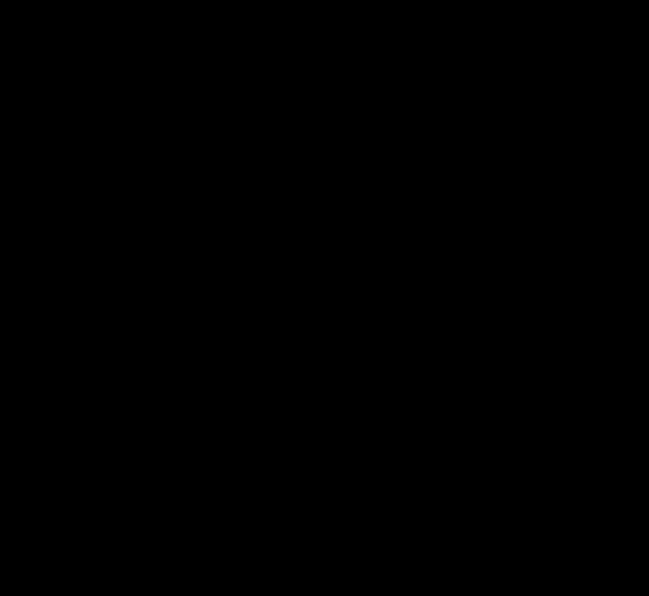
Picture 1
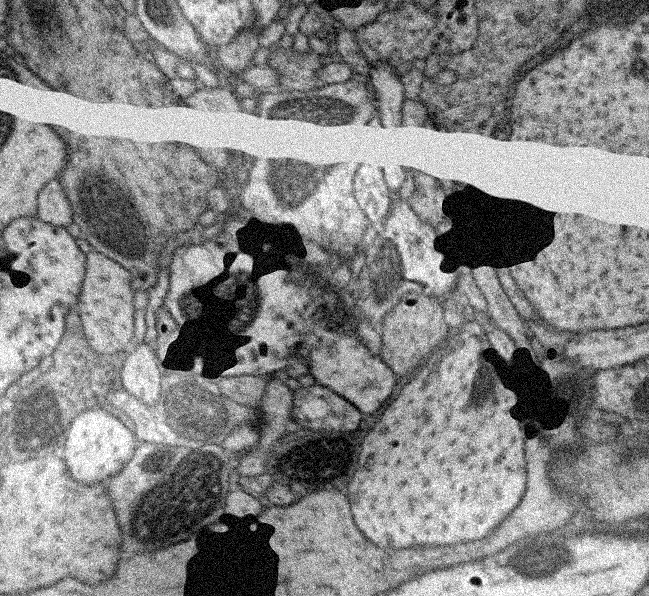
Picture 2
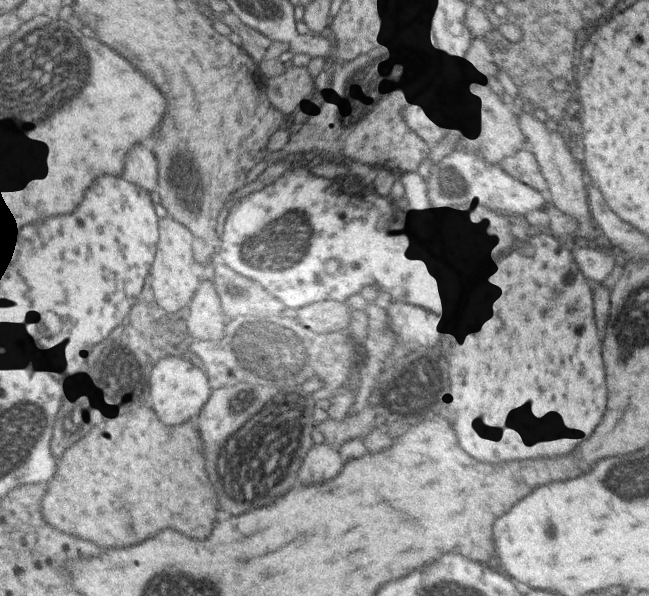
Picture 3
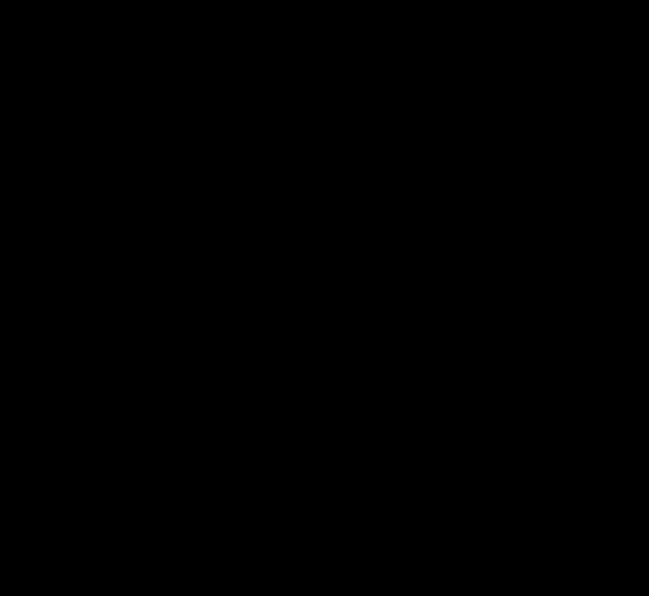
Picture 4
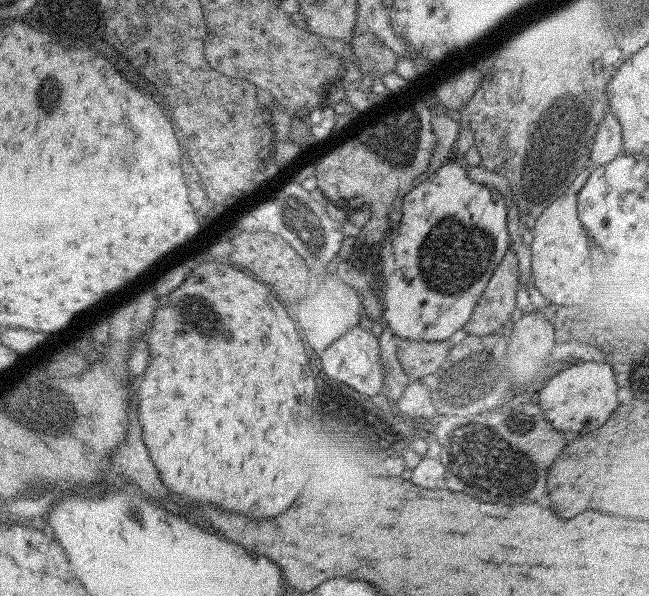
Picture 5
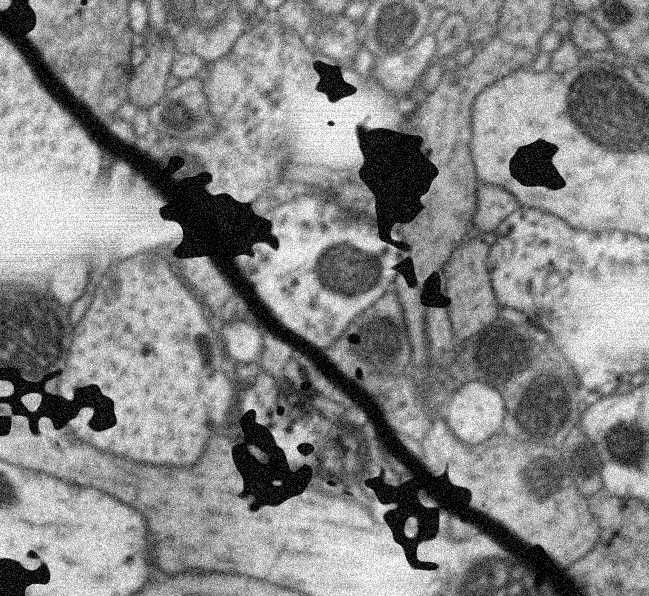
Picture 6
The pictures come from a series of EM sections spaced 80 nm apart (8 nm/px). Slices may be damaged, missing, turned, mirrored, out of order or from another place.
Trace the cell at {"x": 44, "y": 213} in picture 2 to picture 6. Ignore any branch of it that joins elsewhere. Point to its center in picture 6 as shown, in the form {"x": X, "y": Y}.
{"x": 491, "y": 205}

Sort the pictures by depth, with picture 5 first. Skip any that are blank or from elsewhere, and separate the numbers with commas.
5, 2, 3, 6

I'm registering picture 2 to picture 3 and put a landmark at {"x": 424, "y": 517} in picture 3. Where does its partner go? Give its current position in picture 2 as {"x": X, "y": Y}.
{"x": 324, "y": 583}

